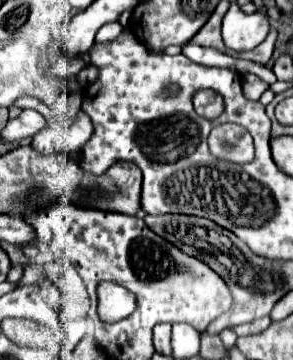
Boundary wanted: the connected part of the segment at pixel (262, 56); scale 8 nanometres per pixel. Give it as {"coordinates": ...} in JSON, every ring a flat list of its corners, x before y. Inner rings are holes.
{"coordinates":[[271,28,269,36,265,38,263,44,259,44,257,48,253,48,251,52,247,52,247,58,253,60,253,62,261,62,261,64,267,64,271,60,271,54,273,54,273,44,277,40,277,30]]}

